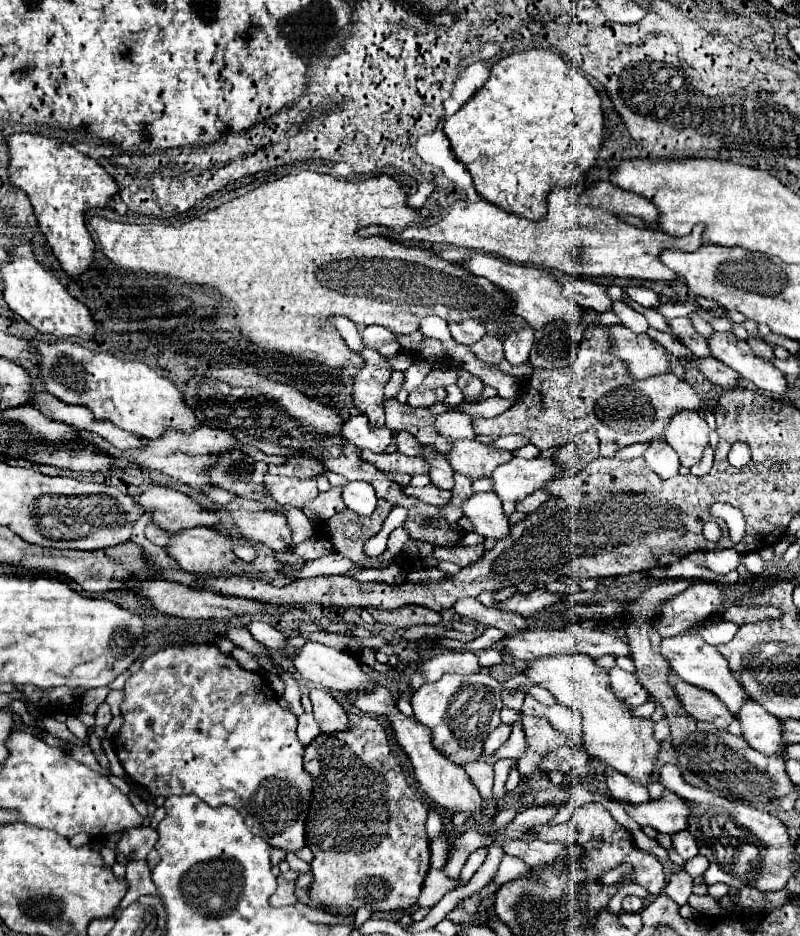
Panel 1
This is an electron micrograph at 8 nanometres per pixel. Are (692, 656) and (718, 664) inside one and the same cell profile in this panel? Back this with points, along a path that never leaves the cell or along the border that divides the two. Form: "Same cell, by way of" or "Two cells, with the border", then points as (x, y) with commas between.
Same cell, by way of (705, 663)

